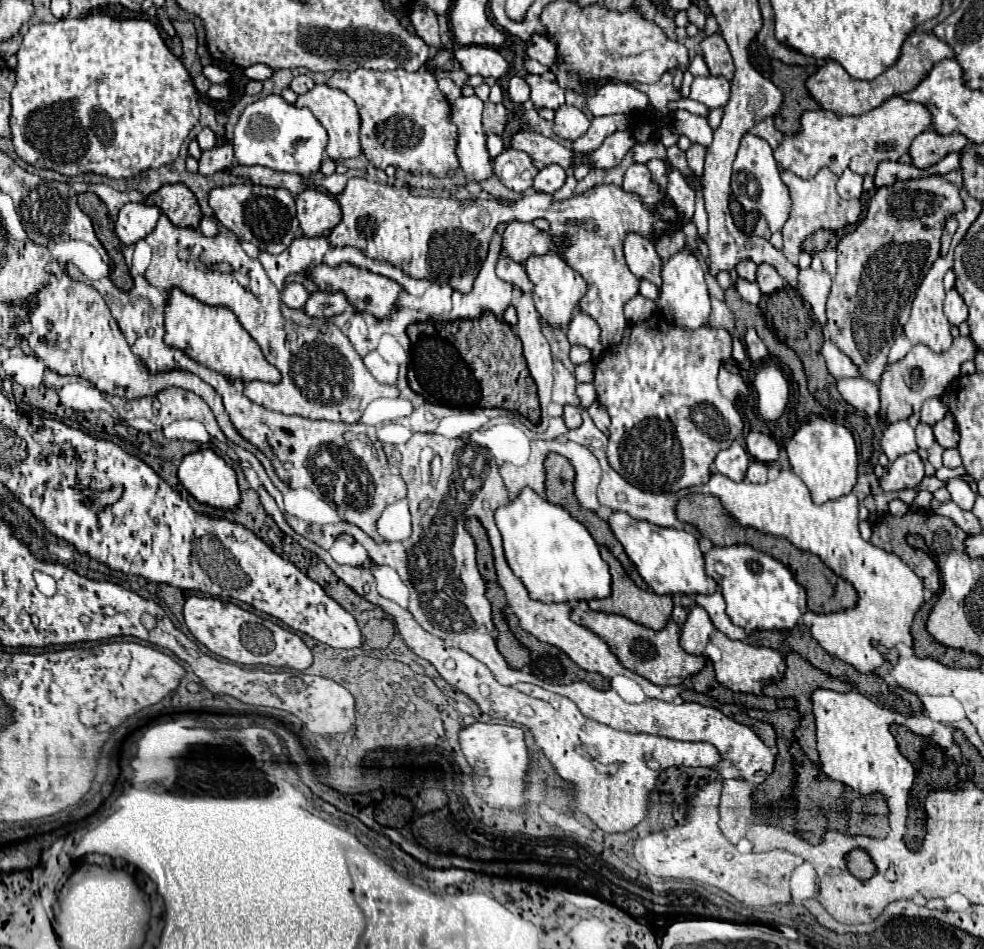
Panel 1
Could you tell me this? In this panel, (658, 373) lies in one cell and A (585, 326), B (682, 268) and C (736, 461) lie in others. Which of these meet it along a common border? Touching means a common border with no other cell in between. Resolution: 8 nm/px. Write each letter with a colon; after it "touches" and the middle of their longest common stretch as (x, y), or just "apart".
A: touches (600, 355)
B: touches (680, 326)
C: touches (724, 448)

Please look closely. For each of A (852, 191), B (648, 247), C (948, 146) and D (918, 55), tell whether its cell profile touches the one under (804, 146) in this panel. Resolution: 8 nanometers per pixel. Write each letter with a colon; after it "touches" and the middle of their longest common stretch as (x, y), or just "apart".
A: touches (851, 170)
B: apart
C: touches (915, 137)
D: touches (858, 114)

